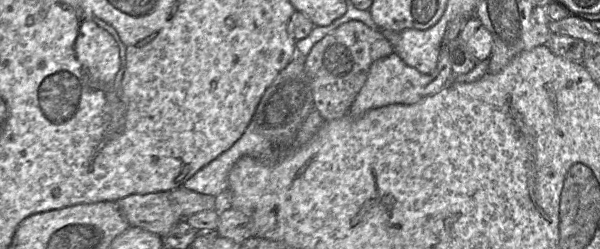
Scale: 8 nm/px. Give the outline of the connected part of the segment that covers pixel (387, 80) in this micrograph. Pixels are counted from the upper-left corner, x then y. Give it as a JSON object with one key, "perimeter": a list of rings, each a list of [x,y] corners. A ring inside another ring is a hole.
{"perimeter":[[[468,16],[457,17],[448,24],[442,39],[437,66],[432,73],[419,72],[407,65],[395,52],[373,62],[365,83],[353,100],[347,114],[353,118],[358,118],[371,109],[389,104],[414,104],[447,86],[452,81],[453,75],[447,44],[458,37],[469,18]]]}

